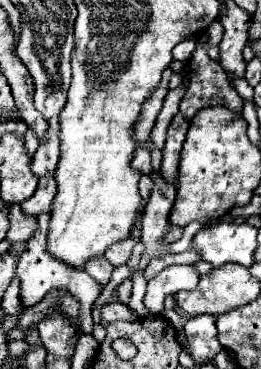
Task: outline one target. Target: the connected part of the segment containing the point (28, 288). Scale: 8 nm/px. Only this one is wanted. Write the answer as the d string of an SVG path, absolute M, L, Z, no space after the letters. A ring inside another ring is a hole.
M39 214L39 230L29 238L27 242L27 250L19 256L17 260L17 276L21 280L21 290L19 290L19 298L21 298L21 306L23 308L31 308L37 302L43 300L43 296L53 290L53 288L69 288L71 294L81 302L83 314L79 314L79 328L83 334L91 334L93 330L93 318L91 318L91 306L97 300L97 296L101 294L99 284L85 272L85 270L77 270L71 268L69 264L63 264L61 260L55 260L49 252L47 252L47 228L49 228L49 214Z

